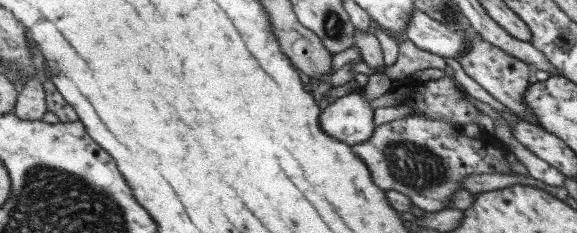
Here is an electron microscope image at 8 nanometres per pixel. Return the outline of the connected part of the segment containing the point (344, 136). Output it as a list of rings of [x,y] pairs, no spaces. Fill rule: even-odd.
[[[348,93],[329,102],[319,114],[324,134],[352,146],[364,142],[374,130],[372,109],[359,93]]]

